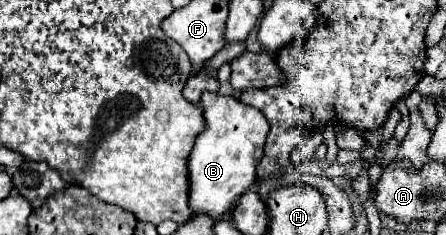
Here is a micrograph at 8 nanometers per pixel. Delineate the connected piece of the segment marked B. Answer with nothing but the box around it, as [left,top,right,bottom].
[189,91,269,217]

